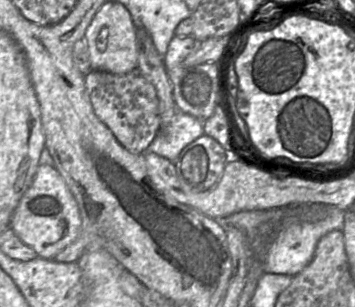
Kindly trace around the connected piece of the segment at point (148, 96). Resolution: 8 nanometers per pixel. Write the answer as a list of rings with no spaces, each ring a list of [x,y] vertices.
[[[138,69],[123,75],[91,70],[85,76],[85,84],[94,113],[111,130],[117,141],[130,153],[146,153],[162,128],[159,101],[153,84]]]

